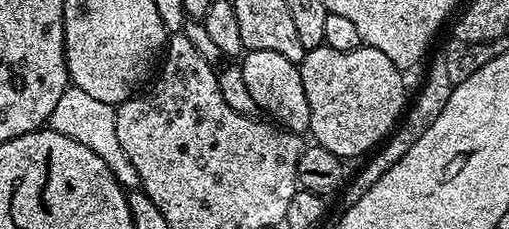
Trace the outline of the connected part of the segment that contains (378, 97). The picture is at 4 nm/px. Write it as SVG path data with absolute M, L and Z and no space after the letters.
M362 46L355 50L331 50L327 47L311 48L306 51L305 56L300 62L300 71L302 76L303 88L306 90L307 103L310 106L310 126L308 131L313 134L317 140L316 143L320 147L331 150L331 154L342 158L350 158L349 156L361 156L372 153L394 131L395 125L402 119L401 111L406 111L407 100L405 104L405 80L402 69L395 66L395 62L391 62L391 58L387 58L387 54L383 54L383 50L375 50L368 46Z

